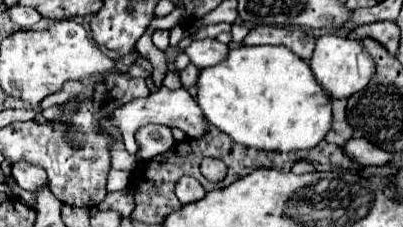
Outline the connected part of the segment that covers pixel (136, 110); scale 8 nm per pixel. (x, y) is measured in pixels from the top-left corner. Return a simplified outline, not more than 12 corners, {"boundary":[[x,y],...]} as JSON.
{"boundary":[[161,86],[131,100],[109,118],[129,154],[145,124],[203,138],[203,110],[185,92]]}

